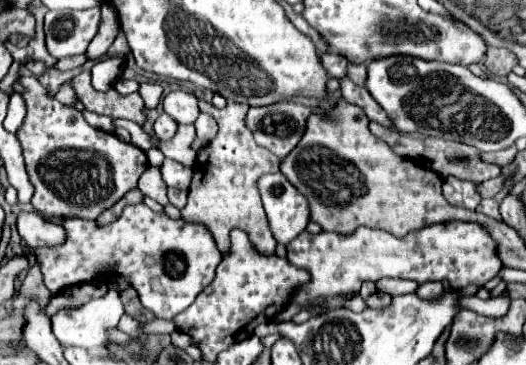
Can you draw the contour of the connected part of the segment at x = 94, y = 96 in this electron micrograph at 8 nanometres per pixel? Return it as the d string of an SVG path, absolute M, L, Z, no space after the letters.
M85 70L72 79L71 85L87 110L111 118L129 118L137 124L143 124L145 104L139 94L121 96L115 88L109 88L107 92L99 92L91 86L90 71Z

